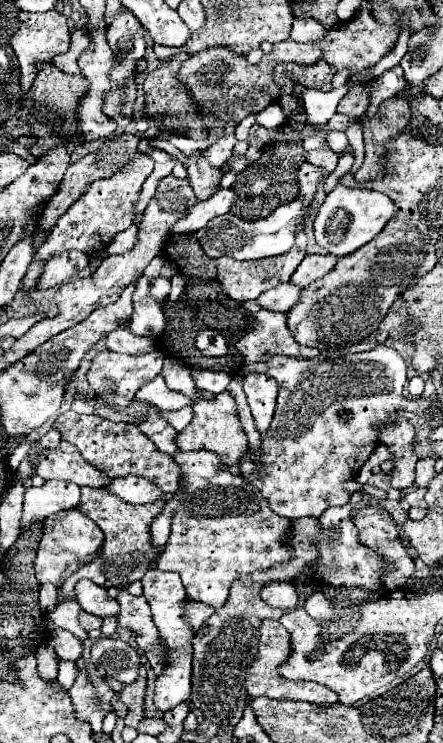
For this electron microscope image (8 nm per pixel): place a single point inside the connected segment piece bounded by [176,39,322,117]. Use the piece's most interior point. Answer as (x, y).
(215, 76)

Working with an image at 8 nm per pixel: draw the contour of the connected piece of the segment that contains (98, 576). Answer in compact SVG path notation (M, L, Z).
M82 487L82 501L78 509L82 513L88 513L92 521L104 531L106 539L102 545L102 551L96 555L92 563L82 565L76 573L80 579L90 579L104 587L128 587L132 581L140 581L148 569L154 567L156 559L160 557L162 549L152 545L150 525L152 521L162 513L164 509L164 497L156 499L150 505L130 505L122 501L118 495L108 493L108 489L94 489L94 487Z

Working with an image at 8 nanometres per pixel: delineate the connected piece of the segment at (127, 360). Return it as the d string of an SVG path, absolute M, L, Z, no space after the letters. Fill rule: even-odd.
M102 351L92 359L92 367L88 371L88 383L94 389L96 395L104 397L114 409L124 409L126 405L130 405L130 401L134 399L136 391L154 379L154 373L160 373L163 366L164 357L158 351L146 353L146 355L120 355L114 351Z

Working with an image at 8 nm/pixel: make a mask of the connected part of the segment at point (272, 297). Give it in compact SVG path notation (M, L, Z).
M286 281L286 283L280 283L280 285L272 287L268 293L262 293L258 297L258 303L262 307L288 313L294 305L300 303L300 295L302 295L302 287L294 285L292 281Z

